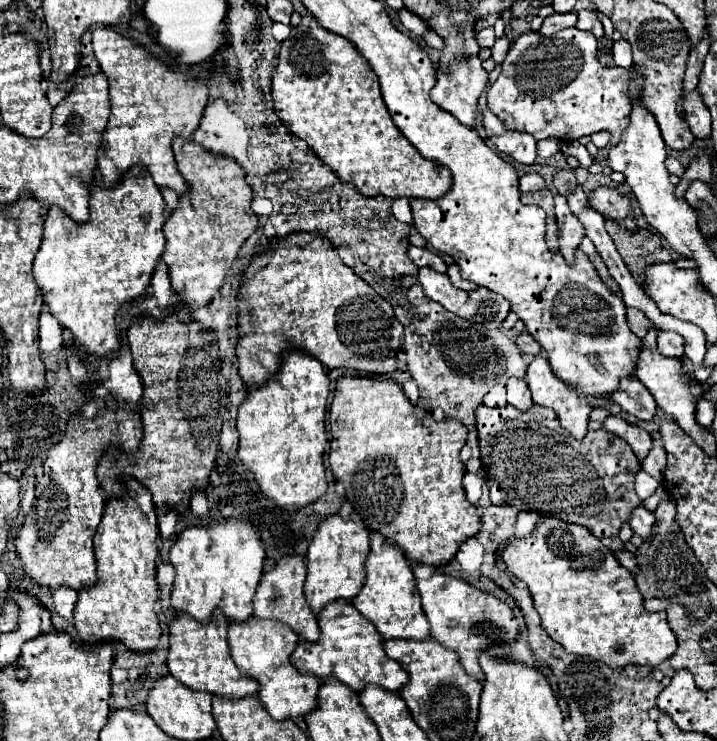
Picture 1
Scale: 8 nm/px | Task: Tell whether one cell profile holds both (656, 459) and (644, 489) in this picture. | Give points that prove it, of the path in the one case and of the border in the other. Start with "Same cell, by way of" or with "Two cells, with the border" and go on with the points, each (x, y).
Two cells, with the border (641, 470), (646, 471), (648, 475), (651, 475), (652, 477), (655, 477), (656, 479), (662, 481)

